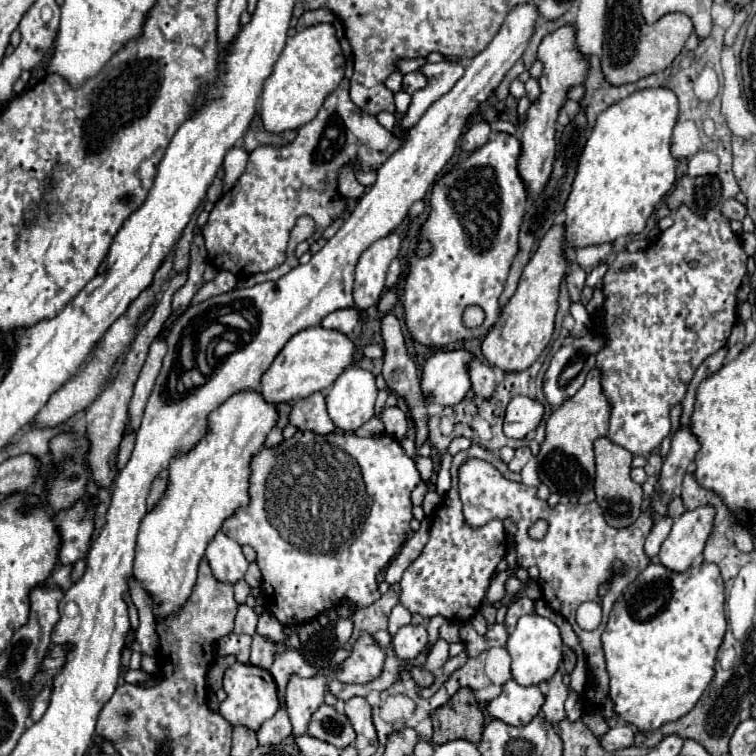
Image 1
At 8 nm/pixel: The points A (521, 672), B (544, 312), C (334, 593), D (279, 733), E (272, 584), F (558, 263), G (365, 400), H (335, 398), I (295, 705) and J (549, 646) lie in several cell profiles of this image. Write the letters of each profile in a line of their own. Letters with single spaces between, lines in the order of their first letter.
A J
B F
C E
D
G H
I

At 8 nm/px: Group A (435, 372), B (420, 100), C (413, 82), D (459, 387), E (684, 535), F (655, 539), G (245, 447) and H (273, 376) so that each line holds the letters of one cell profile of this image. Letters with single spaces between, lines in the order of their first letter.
A D
B
C
E
F
G
H

